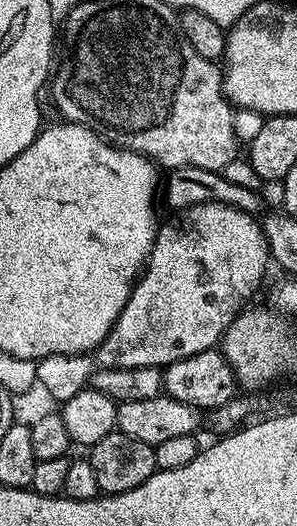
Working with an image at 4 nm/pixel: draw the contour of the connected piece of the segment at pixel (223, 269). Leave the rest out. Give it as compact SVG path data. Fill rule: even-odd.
M205 203L204 205L188 207L179 210L175 215L178 215L175 219L170 219L167 223L165 220L159 226L158 236L154 239L154 244L150 250L150 258L146 260L146 266L141 272L140 278L135 282L134 289L130 292L128 301L124 305L124 309L120 313L116 325L112 325L108 337L99 345L97 351L93 352L92 358L89 354L53 354L52 357L46 357L37 362L38 381L42 382L58 403L66 402L72 397L76 397L76 393L87 390L88 384L91 382L96 370L96 364L98 367L161 367L164 369L170 363L180 361L184 357L192 357L196 353L215 350L221 344L222 336L226 334L228 325L232 325L232 321L236 316L251 302L249 299L257 293L258 286L261 285L262 278L266 275L266 263L269 264L271 262L271 257L270 250L266 244L266 238L262 232L261 222L255 216L244 213L232 205L220 205L219 203Z

